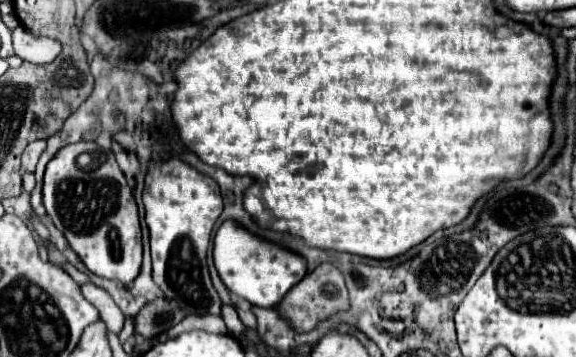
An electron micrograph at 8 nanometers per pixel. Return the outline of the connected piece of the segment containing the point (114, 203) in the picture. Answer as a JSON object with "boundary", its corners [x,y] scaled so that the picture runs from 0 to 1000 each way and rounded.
{"boundary":[[[146,392],[111,409],[83,454],[76,577],[94,633],[115,661],[122,695],[160,768],[208,784],[212,801],[222,801],[240,773],[247,739],[240,577],[194,420]]]}

